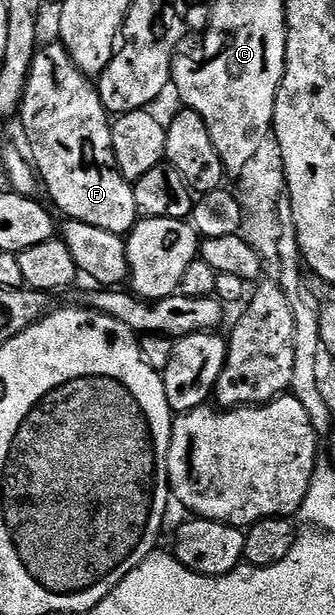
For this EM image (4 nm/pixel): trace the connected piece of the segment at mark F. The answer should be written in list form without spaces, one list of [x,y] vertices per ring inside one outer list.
[[[53,40],[50,46],[42,45],[38,49],[23,92],[20,118],[21,126],[25,129],[25,138],[29,141],[28,153],[43,183],[44,193],[49,193],[48,201],[58,211],[61,209],[66,219],[74,218],[83,224],[103,228],[107,232],[128,235],[138,222],[139,215],[135,208],[133,187],[119,172],[113,155],[111,115],[101,103],[96,85],[78,68],[75,60],[71,60],[60,41]]]

